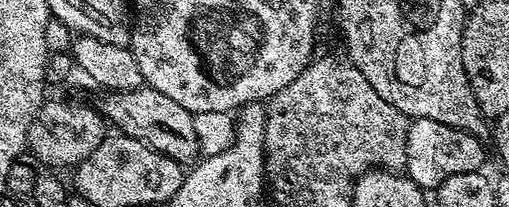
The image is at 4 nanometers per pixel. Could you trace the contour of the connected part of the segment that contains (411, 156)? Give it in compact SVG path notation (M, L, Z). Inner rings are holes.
M411 120L406 137L404 171L421 189L438 188L442 185L442 181L446 181L446 177L478 171L485 166L484 147L480 143L483 142L477 136L466 133L462 129L454 129L450 125L442 125L442 121Z

